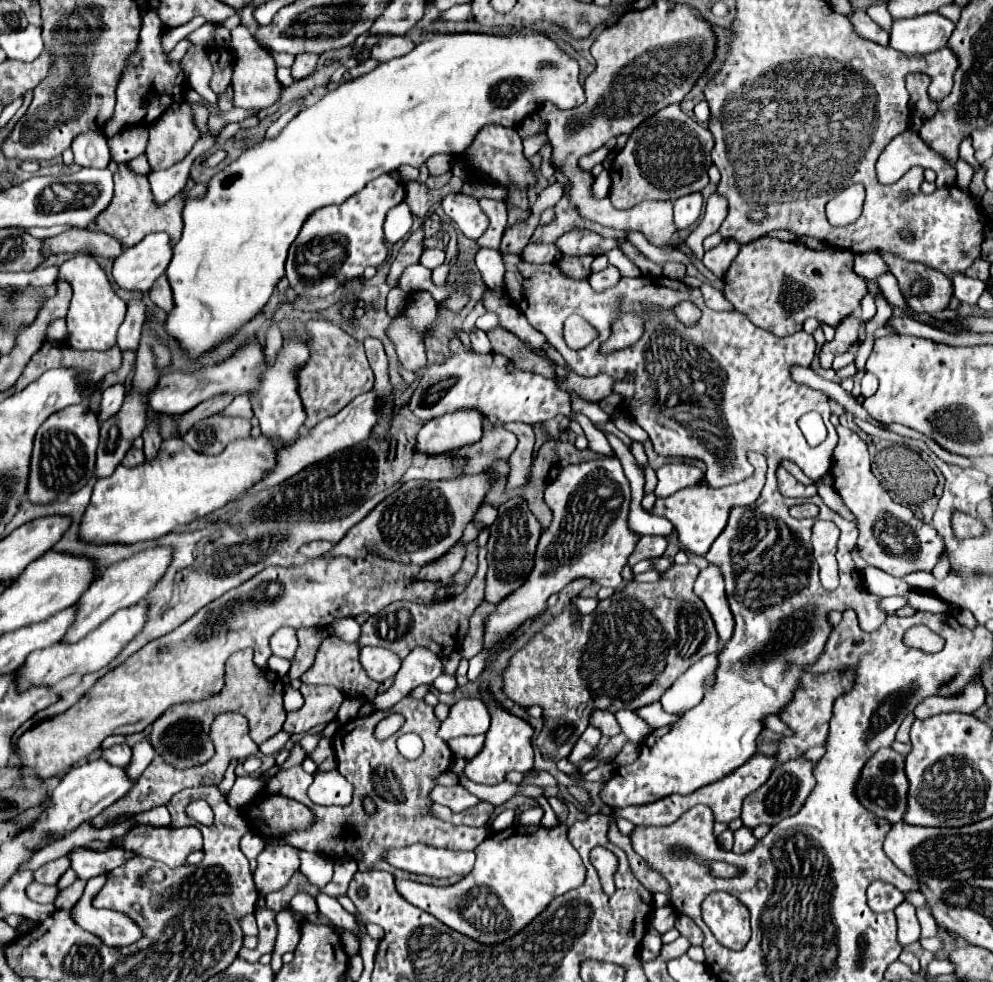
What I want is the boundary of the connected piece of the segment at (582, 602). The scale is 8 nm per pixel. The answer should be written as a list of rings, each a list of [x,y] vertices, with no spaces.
[[[576,597],[574,601],[576,601],[580,613],[584,613],[584,615],[590,615],[598,605],[598,599],[590,599],[590,597]]]

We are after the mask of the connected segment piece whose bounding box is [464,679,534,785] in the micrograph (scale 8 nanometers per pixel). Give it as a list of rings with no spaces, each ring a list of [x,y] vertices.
[[[482,679],[478,683],[478,691],[484,691],[484,695],[486,695],[486,703],[488,703],[486,707],[488,707],[488,713],[492,717],[492,723],[490,723],[490,729],[486,731],[486,741],[484,741],[482,751],[476,757],[466,761],[464,775],[468,779],[472,779],[474,783],[496,785],[496,783],[504,781],[504,775],[508,771],[532,769],[534,767],[534,747],[532,747],[534,727],[526,719],[512,715],[498,701],[494,701],[492,693],[488,691],[488,681],[486,679]]]

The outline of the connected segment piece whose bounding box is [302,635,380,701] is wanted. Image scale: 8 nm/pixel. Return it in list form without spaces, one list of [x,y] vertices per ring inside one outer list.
[[[330,635],[322,641],[318,653],[316,653],[316,659],[312,663],[312,667],[302,675],[302,681],[306,683],[316,683],[316,685],[334,685],[336,689],[340,689],[340,693],[344,693],[346,699],[366,699],[366,701],[372,701],[378,693],[378,681],[372,681],[364,669],[360,669],[360,663],[358,663],[358,651],[360,647],[356,643],[346,643],[342,641],[340,637],[336,635]]]

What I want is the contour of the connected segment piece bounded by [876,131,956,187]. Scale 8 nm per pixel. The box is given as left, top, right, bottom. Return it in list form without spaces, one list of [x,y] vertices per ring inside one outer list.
[[[904,131],[886,145],[876,163],[878,179],[882,183],[894,183],[914,165],[936,171],[936,187],[948,187],[956,181],[956,169],[942,157],[936,157],[914,131]]]

